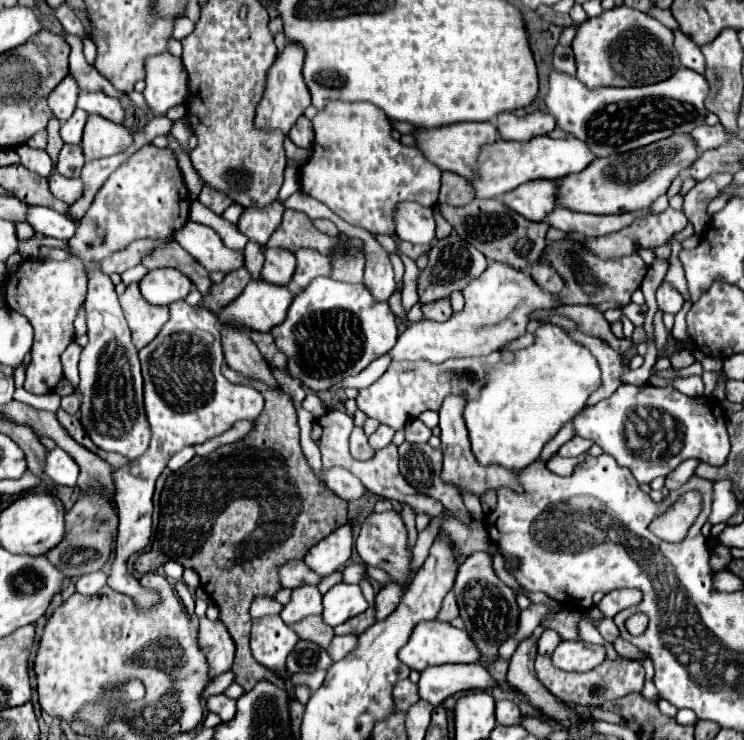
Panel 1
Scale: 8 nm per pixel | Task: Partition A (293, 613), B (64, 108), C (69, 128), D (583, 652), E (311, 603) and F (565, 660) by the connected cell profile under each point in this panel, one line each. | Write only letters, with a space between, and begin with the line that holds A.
A E
B
C
D F

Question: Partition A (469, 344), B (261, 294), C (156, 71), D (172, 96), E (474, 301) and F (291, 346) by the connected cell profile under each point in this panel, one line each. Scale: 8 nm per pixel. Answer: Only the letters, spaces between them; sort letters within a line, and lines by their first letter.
A E
B
C D
F

